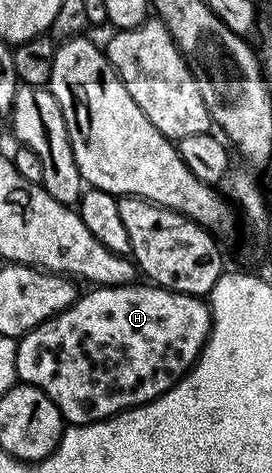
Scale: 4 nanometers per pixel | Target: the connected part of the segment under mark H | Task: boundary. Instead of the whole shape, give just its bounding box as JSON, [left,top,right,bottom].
[17,282,213,425]

